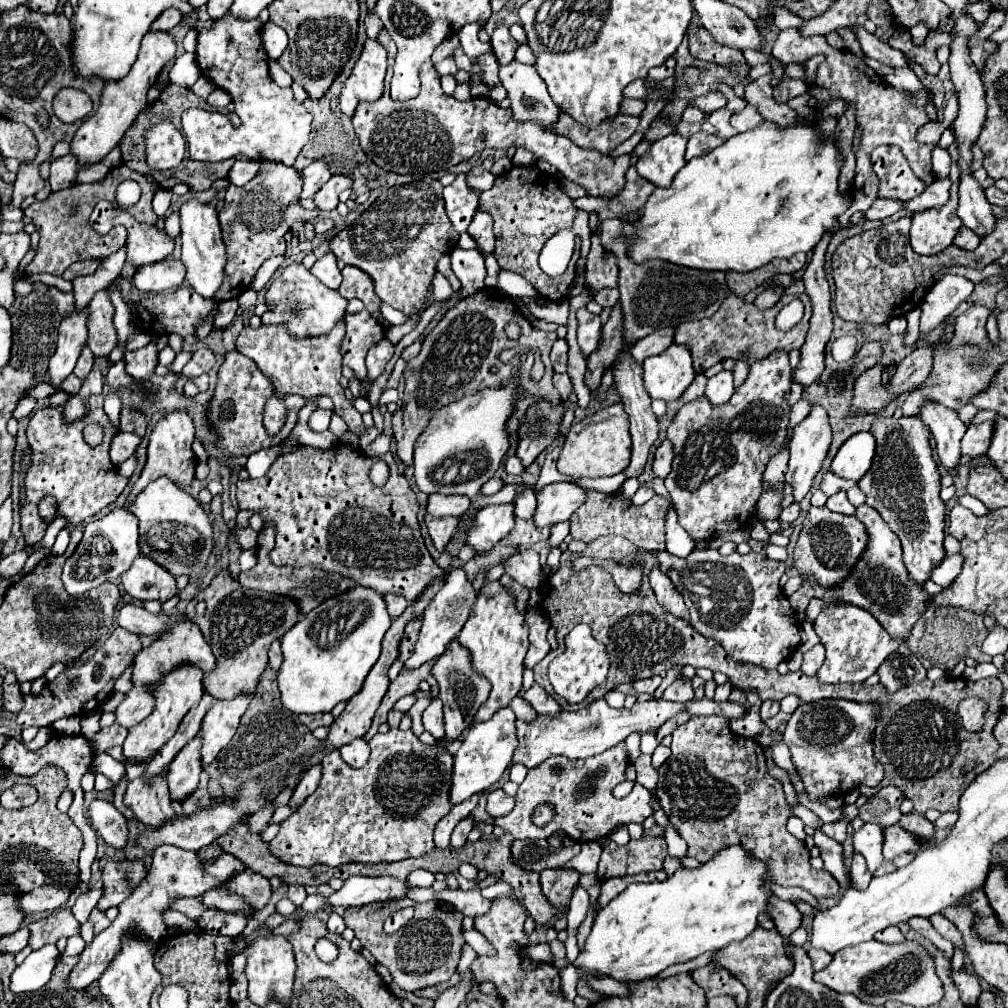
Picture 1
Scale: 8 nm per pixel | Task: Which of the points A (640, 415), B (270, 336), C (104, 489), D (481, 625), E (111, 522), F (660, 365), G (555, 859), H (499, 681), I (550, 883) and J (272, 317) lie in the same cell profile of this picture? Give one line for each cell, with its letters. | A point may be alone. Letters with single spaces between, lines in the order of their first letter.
A
B
C
D H
E
F
G
I
J

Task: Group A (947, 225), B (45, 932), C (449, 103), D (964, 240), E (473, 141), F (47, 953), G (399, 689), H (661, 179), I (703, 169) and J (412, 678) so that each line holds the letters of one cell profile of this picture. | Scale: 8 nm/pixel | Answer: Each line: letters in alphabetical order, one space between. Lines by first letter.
A
B
C E
D
F
G J
H
I

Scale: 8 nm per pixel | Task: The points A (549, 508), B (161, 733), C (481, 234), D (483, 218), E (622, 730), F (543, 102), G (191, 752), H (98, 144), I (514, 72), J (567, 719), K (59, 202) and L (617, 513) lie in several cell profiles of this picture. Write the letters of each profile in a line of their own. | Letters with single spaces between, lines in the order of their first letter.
A
B
C D
E J
F I
G
H
K
L

